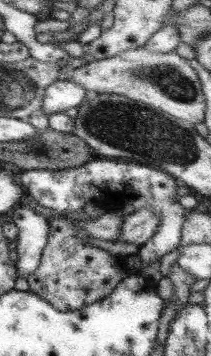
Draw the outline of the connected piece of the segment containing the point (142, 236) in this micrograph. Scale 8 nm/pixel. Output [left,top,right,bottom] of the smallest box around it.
[113,209,159,246]

